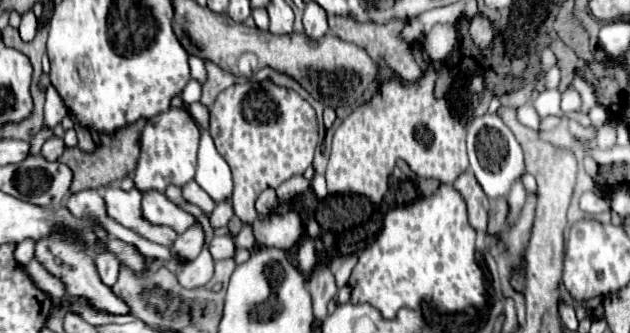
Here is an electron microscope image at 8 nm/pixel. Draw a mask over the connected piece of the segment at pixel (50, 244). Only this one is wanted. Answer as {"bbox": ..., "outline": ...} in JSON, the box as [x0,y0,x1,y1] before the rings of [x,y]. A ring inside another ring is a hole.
{"bbox":[35,234,131,316],"outline":[[[51,234],[47,238],[41,238],[37,244],[35,244],[35,258],[45,266],[47,272],[51,272],[55,278],[59,278],[63,284],[65,284],[65,290],[69,296],[75,296],[79,302],[95,308],[95,310],[101,310],[105,314],[115,314],[115,316],[123,316],[123,314],[131,314],[129,306],[117,298],[111,288],[107,288],[101,280],[99,280],[99,274],[95,270],[95,262],[93,262],[93,256],[89,256],[89,252],[85,250],[85,246],[73,242],[69,238],[69,234]]]}

